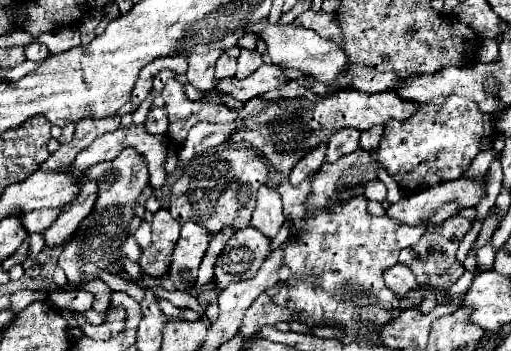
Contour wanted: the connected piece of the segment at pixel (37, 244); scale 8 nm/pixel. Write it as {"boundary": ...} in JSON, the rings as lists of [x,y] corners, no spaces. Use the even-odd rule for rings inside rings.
{"boundary":[[[31,234],[29,238],[31,238],[29,258],[31,258],[31,260],[35,260],[35,258],[37,258],[37,254],[39,254],[39,252],[45,248],[45,236],[41,236],[41,234]]]}

